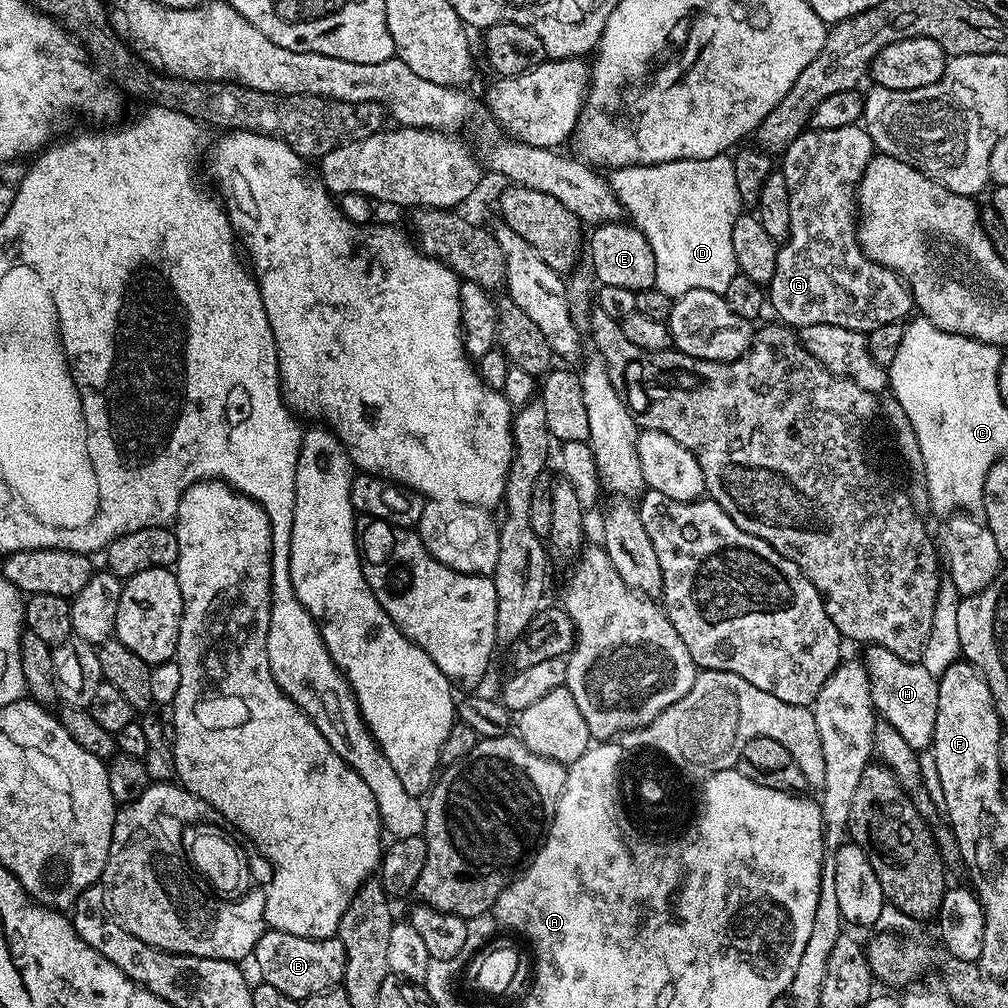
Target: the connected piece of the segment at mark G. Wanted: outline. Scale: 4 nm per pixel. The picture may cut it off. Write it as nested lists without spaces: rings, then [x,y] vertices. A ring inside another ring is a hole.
[[[851,124],[841,128],[805,130],[783,153],[782,171],[790,194],[790,234],[777,251],[774,278],[767,287],[766,296],[771,311],[773,308],[781,316],[779,319],[793,329],[829,324],[867,334],[878,326],[903,321],[903,316],[913,311],[912,293],[904,281],[890,269],[875,264],[864,255],[854,233],[853,217],[852,220],[848,217],[848,192],[844,189],[844,183],[852,175],[857,175],[856,159],[860,156],[860,147],[868,143],[865,129]]]

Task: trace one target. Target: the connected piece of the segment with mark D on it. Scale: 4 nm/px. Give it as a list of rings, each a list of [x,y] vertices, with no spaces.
[[[721,154],[705,160],[671,160],[665,164],[631,164],[628,168],[617,168],[611,173],[610,183],[617,197],[619,197],[623,209],[632,214],[631,221],[635,227],[644,233],[644,237],[650,242],[654,250],[654,262],[656,263],[655,288],[662,290],[662,294],[673,298],[686,295],[690,290],[710,290],[723,294],[726,286],[730,286],[730,278],[738,275],[736,259],[734,258],[734,224],[742,215],[742,205],[738,194],[738,178],[734,178],[733,157]]]

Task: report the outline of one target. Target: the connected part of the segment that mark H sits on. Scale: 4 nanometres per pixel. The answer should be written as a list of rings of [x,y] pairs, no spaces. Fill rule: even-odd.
[[[882,647],[875,649],[872,661],[867,661],[868,681],[872,686],[872,703],[875,711],[910,746],[917,750],[929,747],[934,734],[934,722],[938,718],[938,680],[924,668],[923,663],[903,660],[890,650]]]

